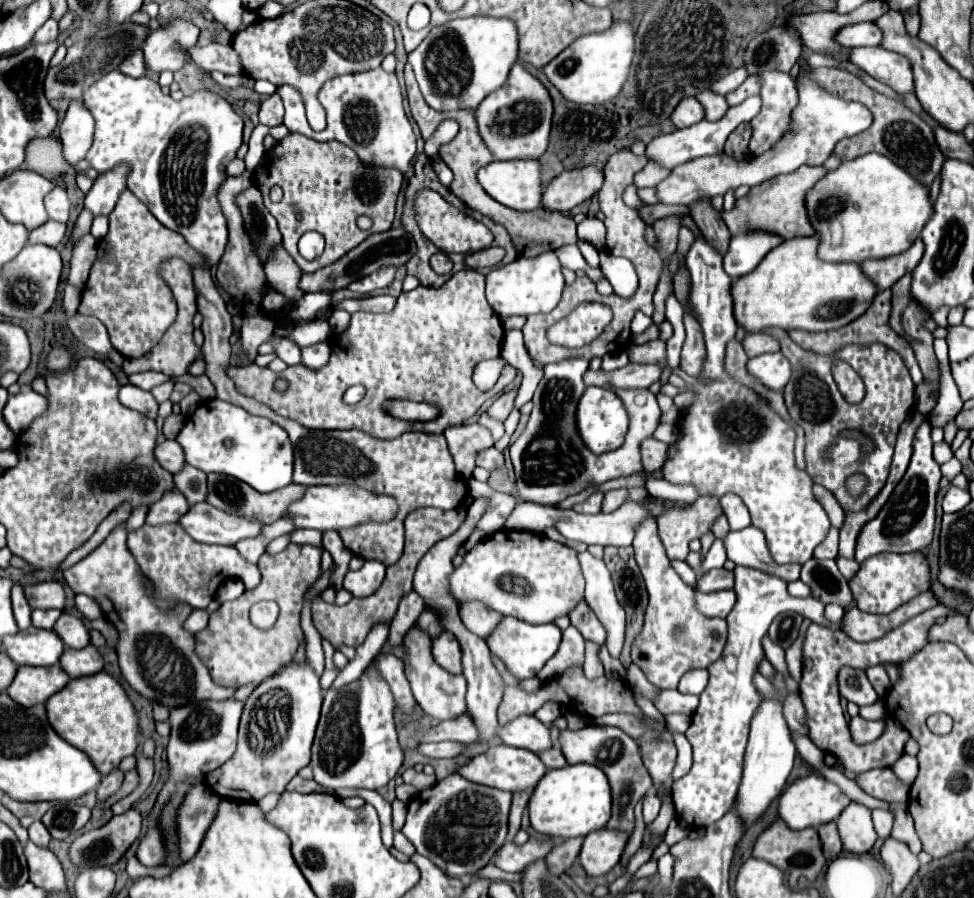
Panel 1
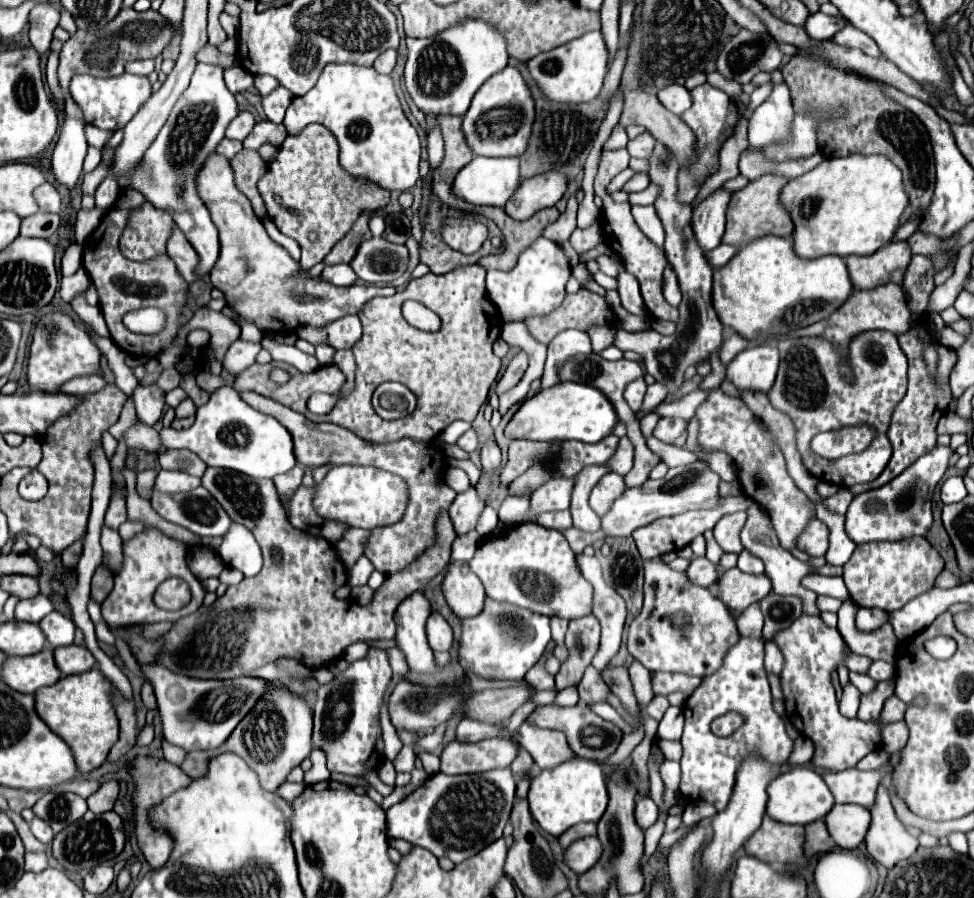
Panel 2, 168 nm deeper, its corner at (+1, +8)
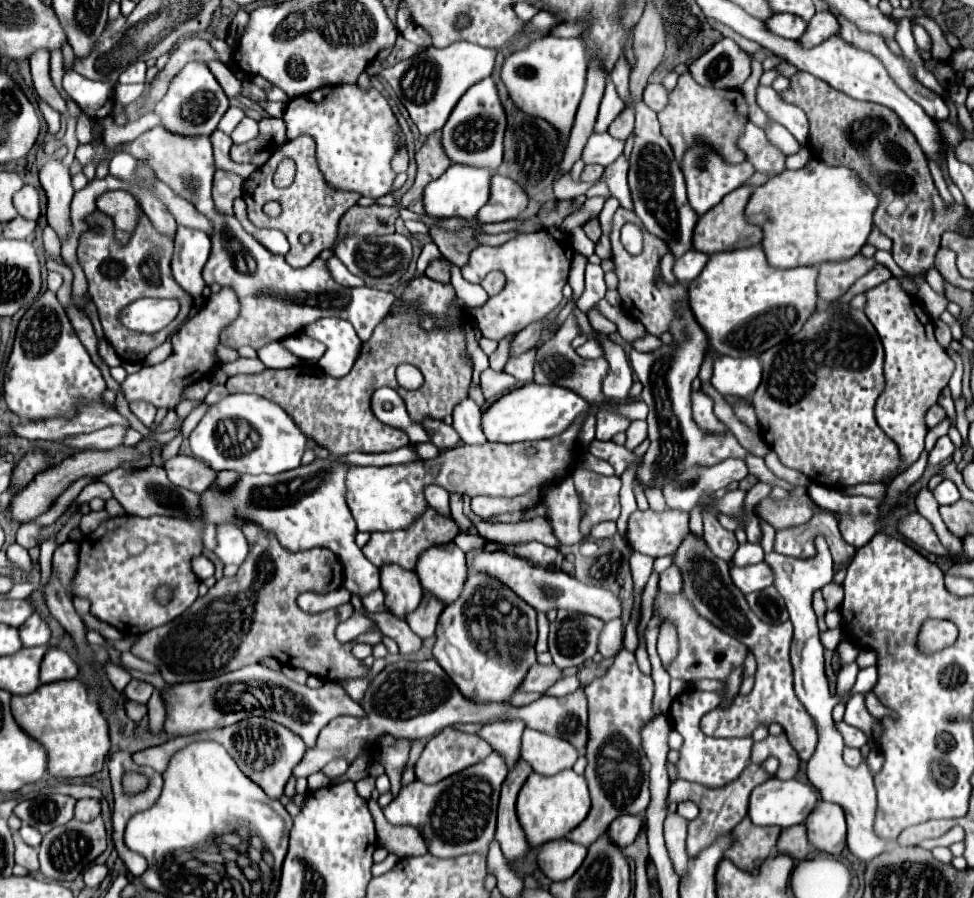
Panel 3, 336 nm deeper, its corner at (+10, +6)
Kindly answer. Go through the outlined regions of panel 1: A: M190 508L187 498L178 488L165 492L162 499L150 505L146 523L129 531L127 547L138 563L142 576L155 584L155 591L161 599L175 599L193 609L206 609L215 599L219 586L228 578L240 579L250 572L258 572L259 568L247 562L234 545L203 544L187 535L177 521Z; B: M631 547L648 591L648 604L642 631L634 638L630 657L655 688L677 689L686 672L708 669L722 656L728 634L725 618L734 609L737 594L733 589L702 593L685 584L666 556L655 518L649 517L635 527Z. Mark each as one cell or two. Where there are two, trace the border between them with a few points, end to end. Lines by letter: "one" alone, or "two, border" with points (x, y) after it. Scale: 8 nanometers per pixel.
A: two, border (146, 523), (153, 525), (167, 522), (176, 523)
B: two, border (696, 589), (694, 593), (694, 606), (702, 614), (722, 617), (724, 619)

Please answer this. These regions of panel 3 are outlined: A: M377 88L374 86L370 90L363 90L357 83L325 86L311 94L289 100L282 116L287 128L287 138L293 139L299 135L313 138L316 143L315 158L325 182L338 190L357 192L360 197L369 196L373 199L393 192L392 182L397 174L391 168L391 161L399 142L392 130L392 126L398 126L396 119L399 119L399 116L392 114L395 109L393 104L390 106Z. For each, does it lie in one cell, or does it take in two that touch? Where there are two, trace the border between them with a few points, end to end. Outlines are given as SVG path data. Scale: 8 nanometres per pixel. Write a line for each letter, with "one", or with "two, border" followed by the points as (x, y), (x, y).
A: one

